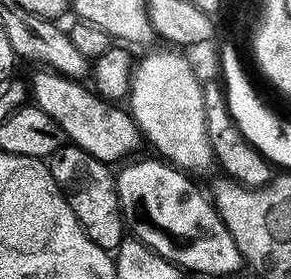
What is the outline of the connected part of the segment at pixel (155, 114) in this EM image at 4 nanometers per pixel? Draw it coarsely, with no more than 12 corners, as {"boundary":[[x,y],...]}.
{"boundary":[[182,55],[139,59],[126,106],[185,172],[213,165],[204,86]]}

